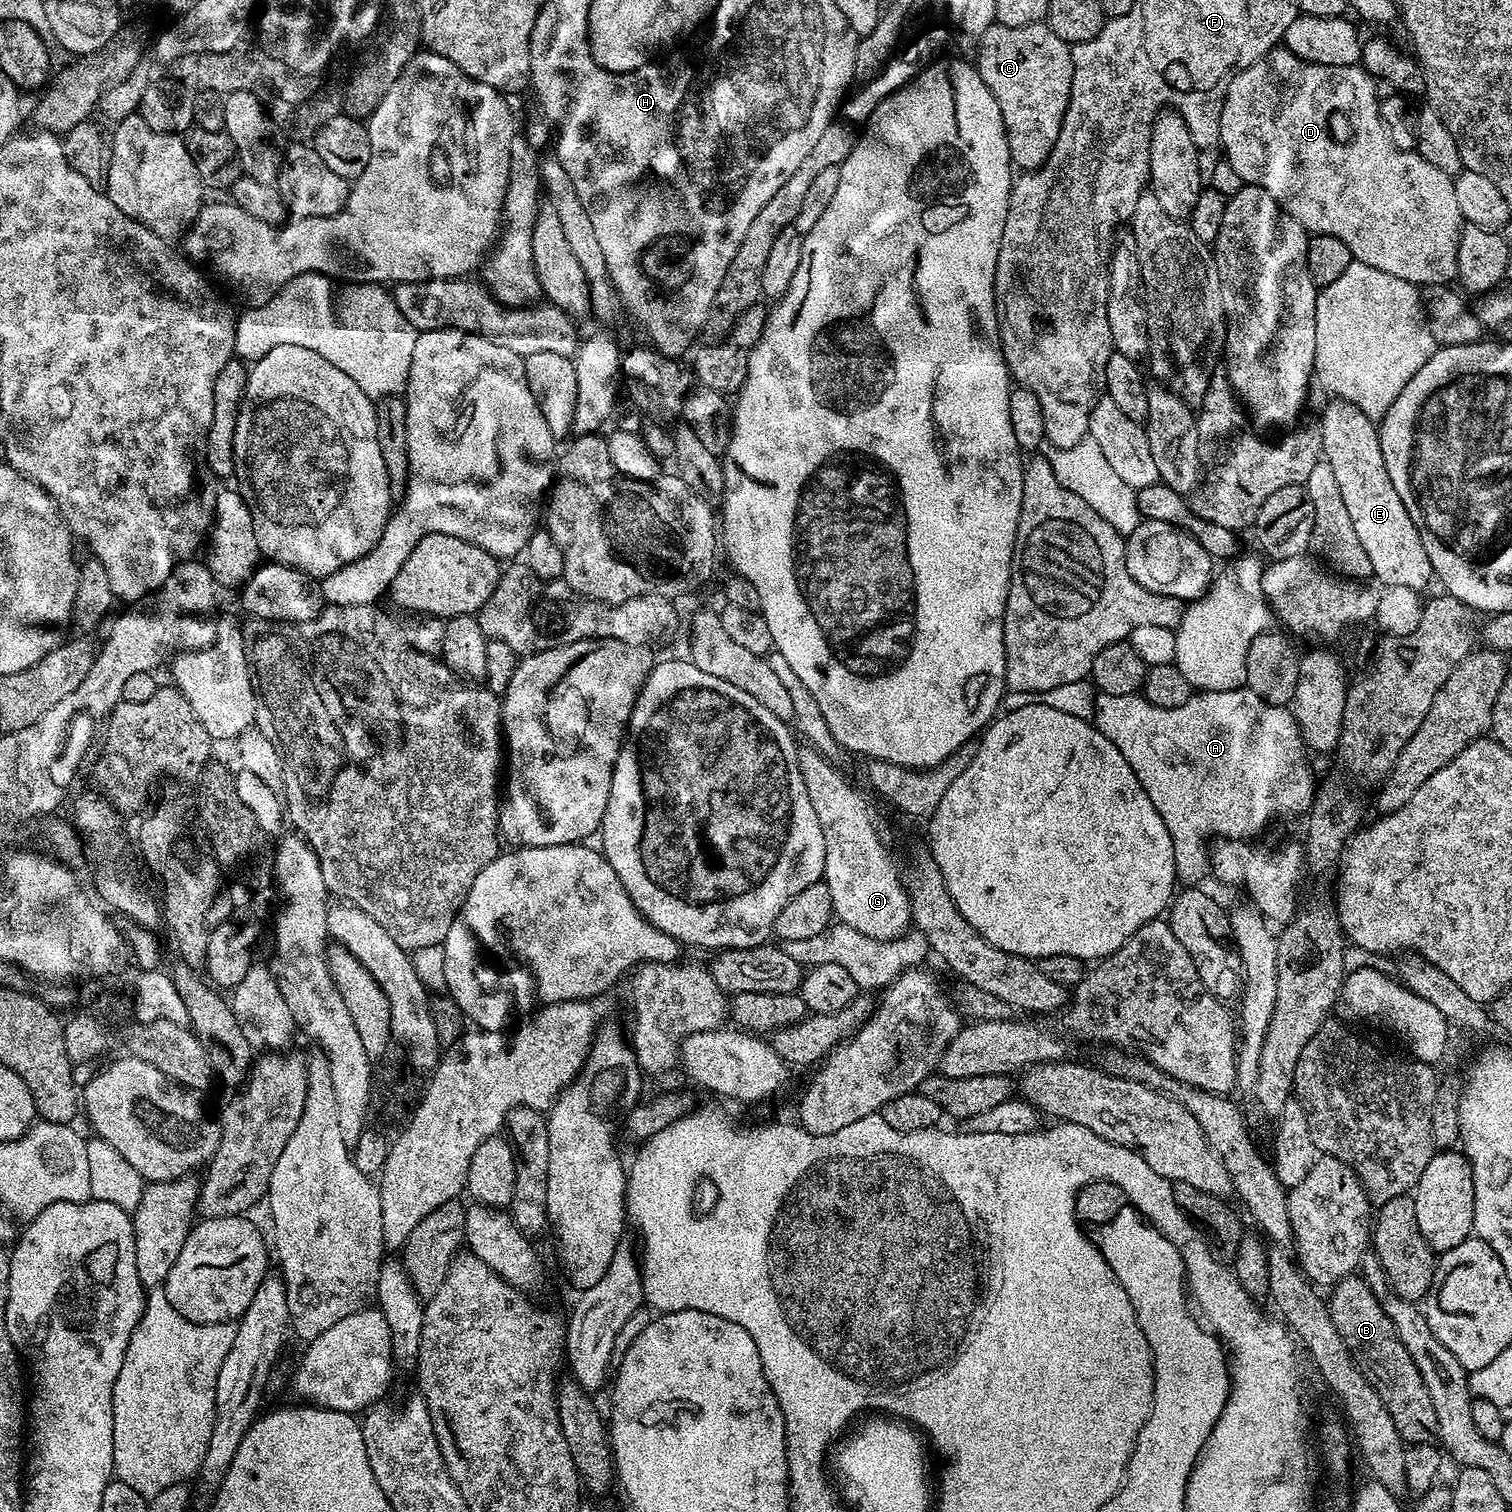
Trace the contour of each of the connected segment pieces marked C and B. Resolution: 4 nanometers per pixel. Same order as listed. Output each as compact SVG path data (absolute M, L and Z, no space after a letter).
M994 22L979 36L978 44L980 49L976 52L974 63L982 82L990 86L990 94L994 94L998 110L1002 110L1013 165L1020 170L1044 167L1054 142L1058 142L1066 106L1070 102L1070 86L1074 78L1070 45L1058 38L1058 34L1054 34L1054 30L1050 30L1044 22L1030 26L1002 26Z
M1359 1274L1344 1276L1333 1285L1331 1292L1332 1296L1328 1298L1331 1321L1342 1336L1343 1344L1350 1350L1355 1364L1378 1390L1378 1396L1389 1411L1399 1436L1407 1445L1431 1443L1438 1434L1434 1404L1414 1360L1398 1338L1394 1324L1382 1310L1380 1300Z

